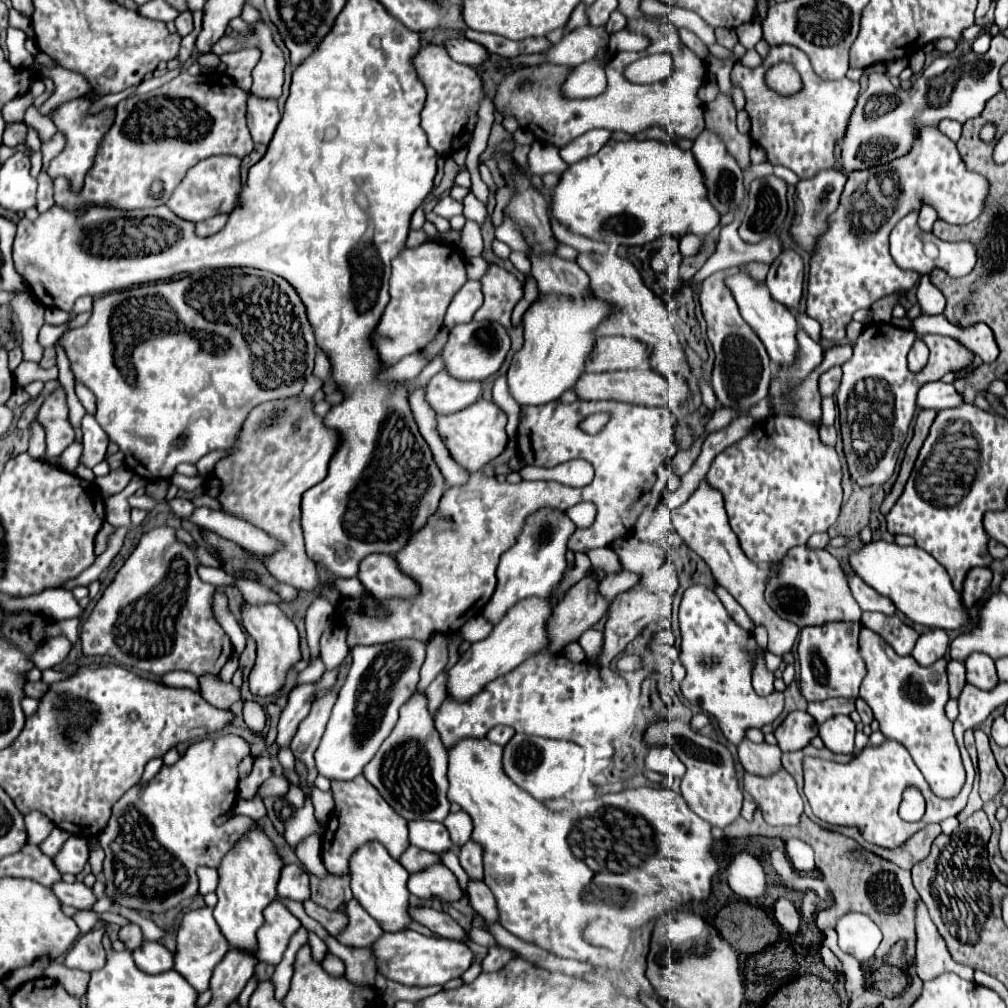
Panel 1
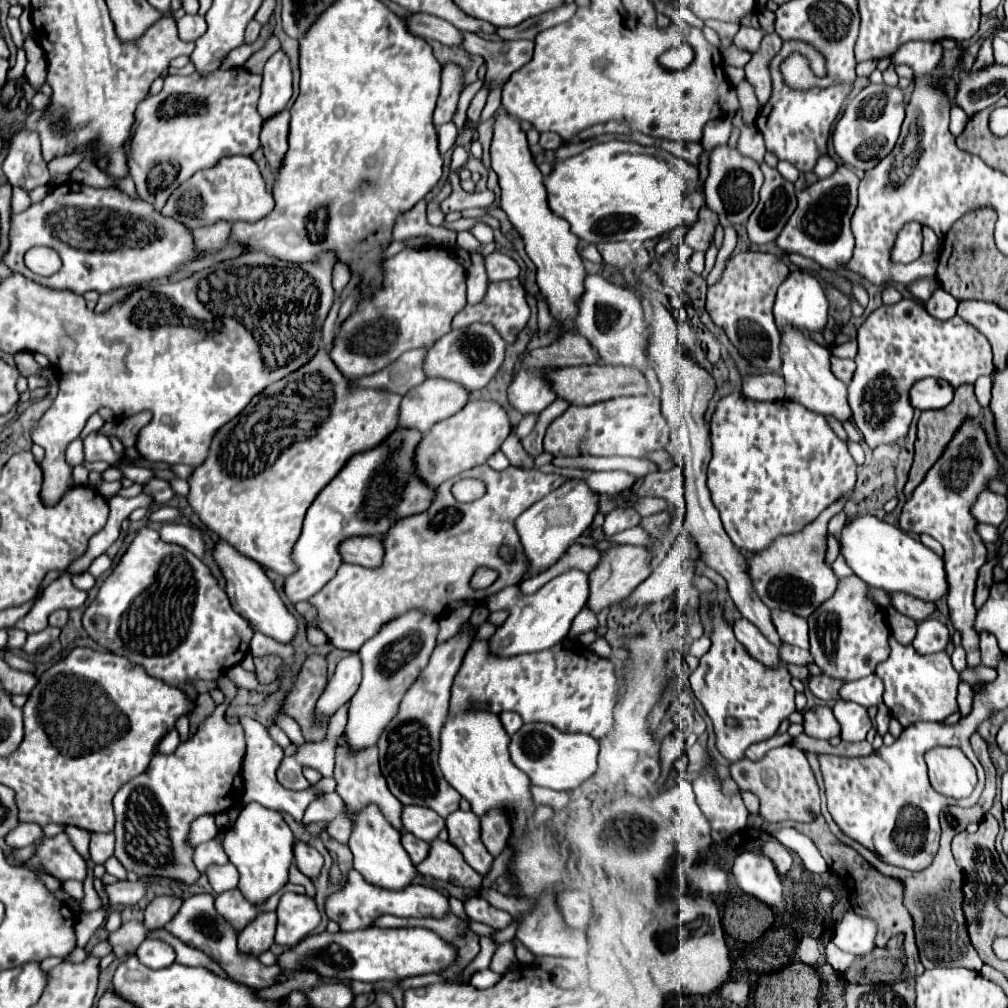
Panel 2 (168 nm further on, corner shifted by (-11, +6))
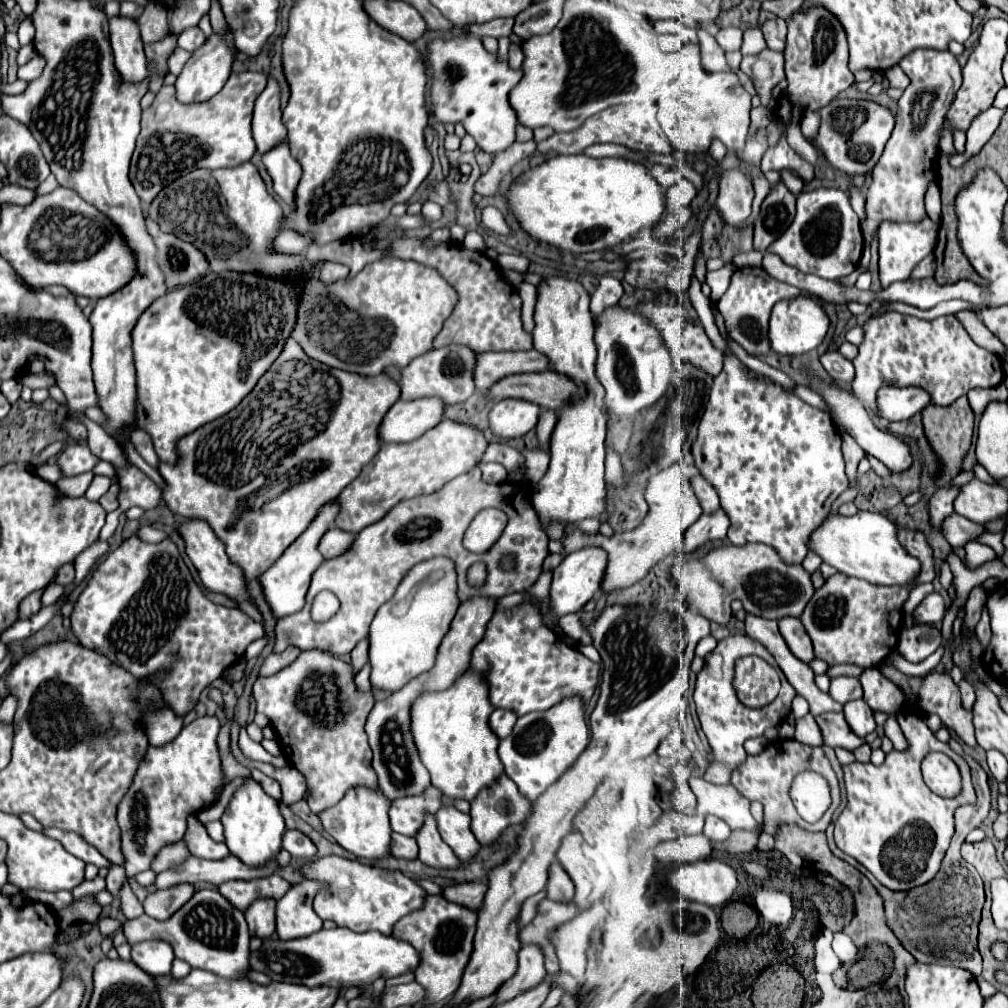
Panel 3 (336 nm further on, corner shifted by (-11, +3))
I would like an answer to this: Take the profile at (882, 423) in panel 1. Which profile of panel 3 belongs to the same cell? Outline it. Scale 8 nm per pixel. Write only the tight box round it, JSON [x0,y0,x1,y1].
[852,310,1004,416]

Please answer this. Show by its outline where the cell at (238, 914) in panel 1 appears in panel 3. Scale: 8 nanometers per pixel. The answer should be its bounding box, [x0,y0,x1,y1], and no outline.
[222,780,286,868]

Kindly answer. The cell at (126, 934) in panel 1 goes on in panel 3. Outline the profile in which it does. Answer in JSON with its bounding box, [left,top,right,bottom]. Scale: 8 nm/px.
[144,886,194,920]

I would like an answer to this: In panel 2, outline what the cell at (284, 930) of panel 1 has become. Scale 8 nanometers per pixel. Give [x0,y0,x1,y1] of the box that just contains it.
[276,893,320,947]

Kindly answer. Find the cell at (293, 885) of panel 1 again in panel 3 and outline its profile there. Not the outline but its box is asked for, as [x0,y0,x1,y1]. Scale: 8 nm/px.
[282,830,316,860]

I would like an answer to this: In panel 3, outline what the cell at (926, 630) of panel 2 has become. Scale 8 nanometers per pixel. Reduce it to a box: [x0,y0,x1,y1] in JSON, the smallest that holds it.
[896,624,944,662]

